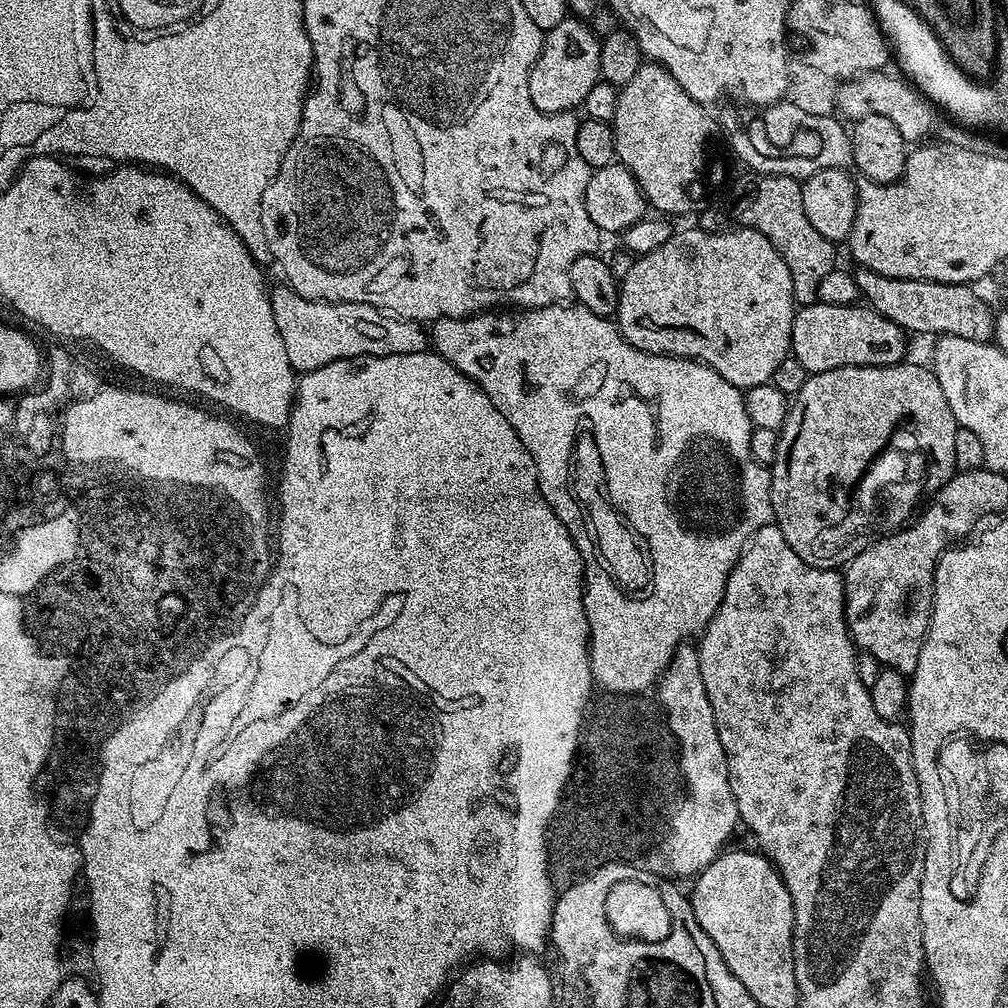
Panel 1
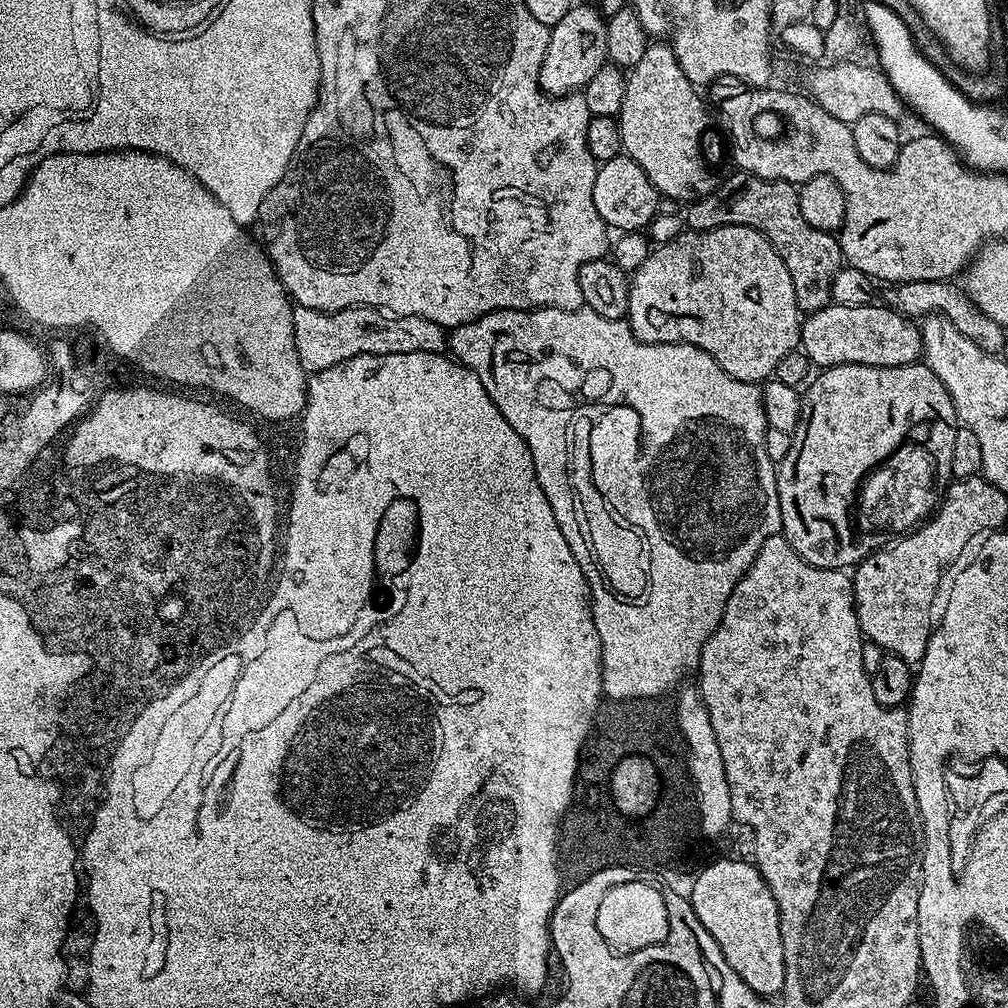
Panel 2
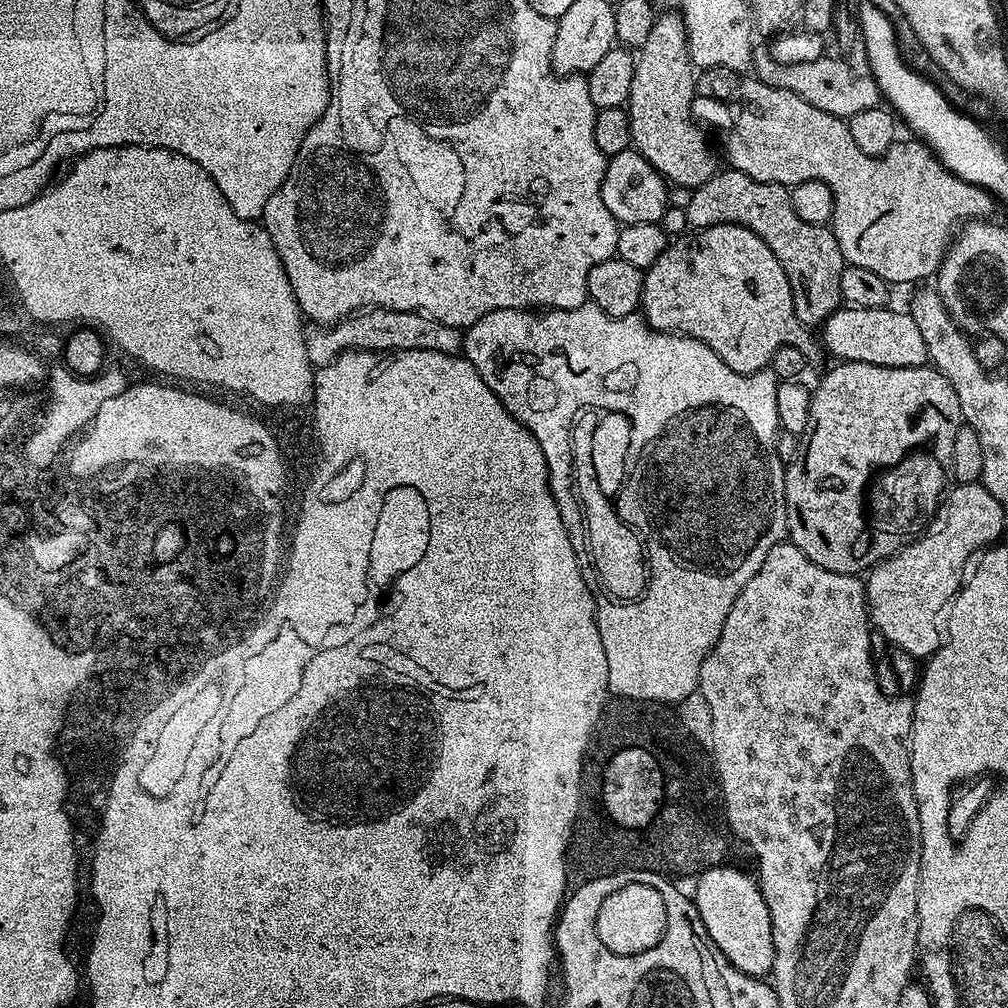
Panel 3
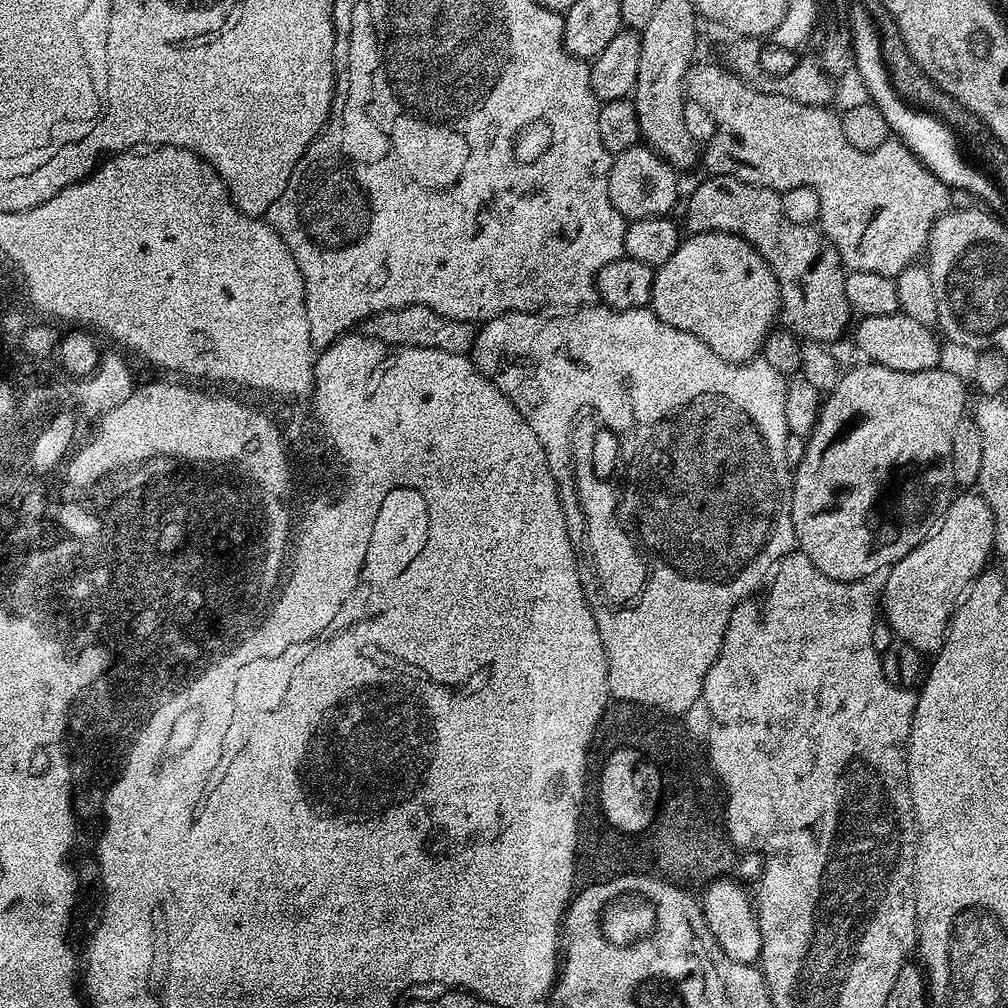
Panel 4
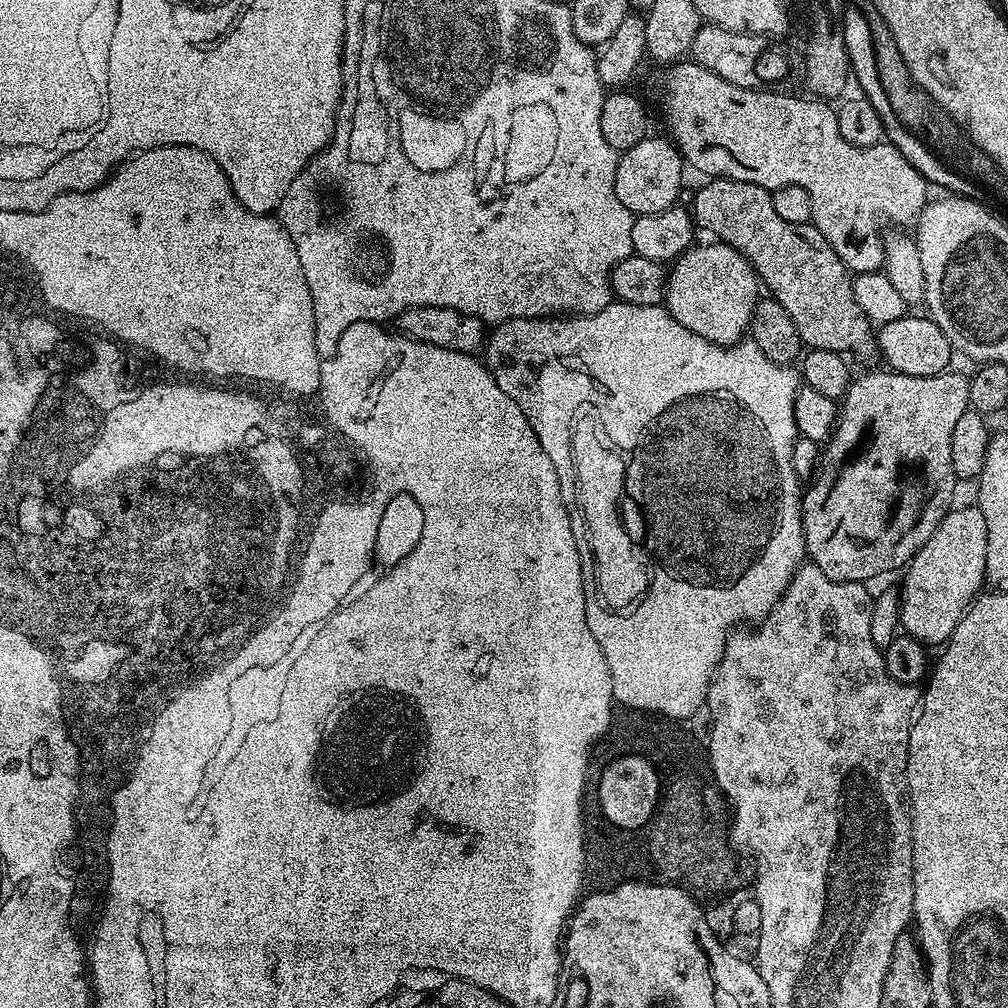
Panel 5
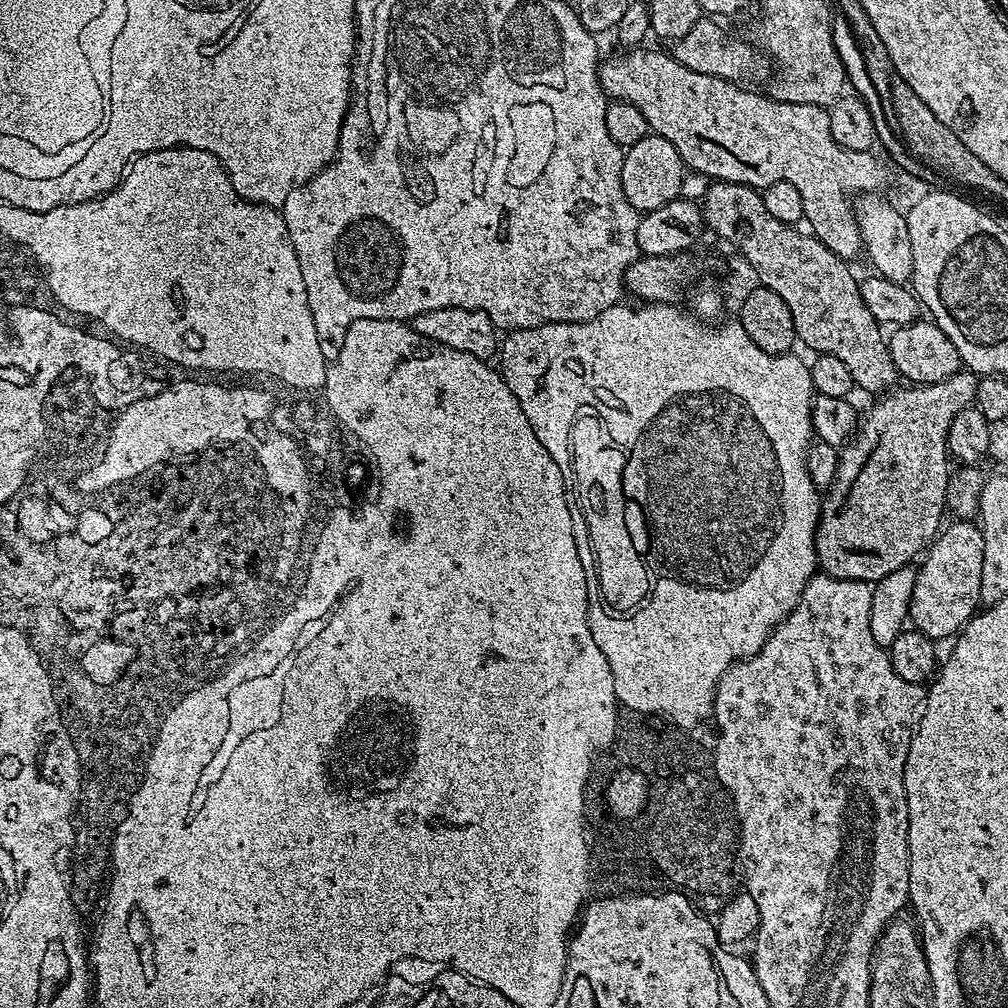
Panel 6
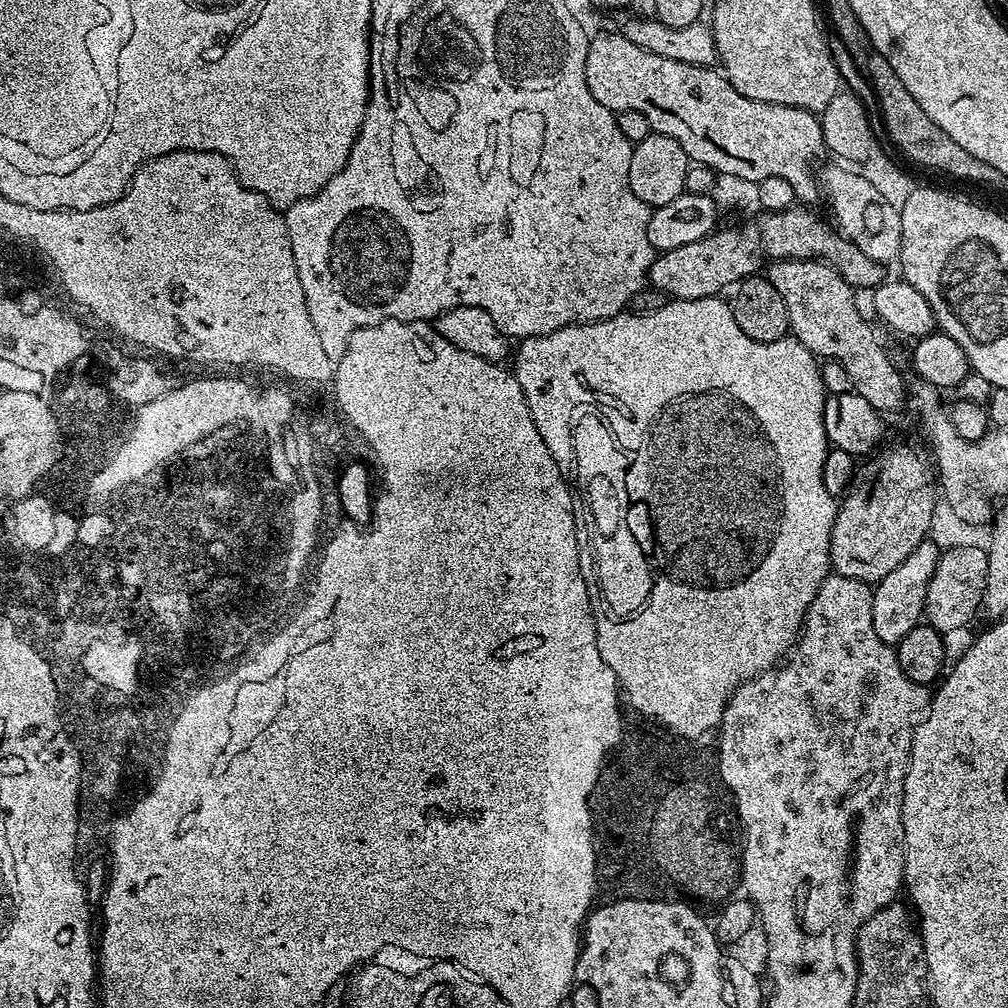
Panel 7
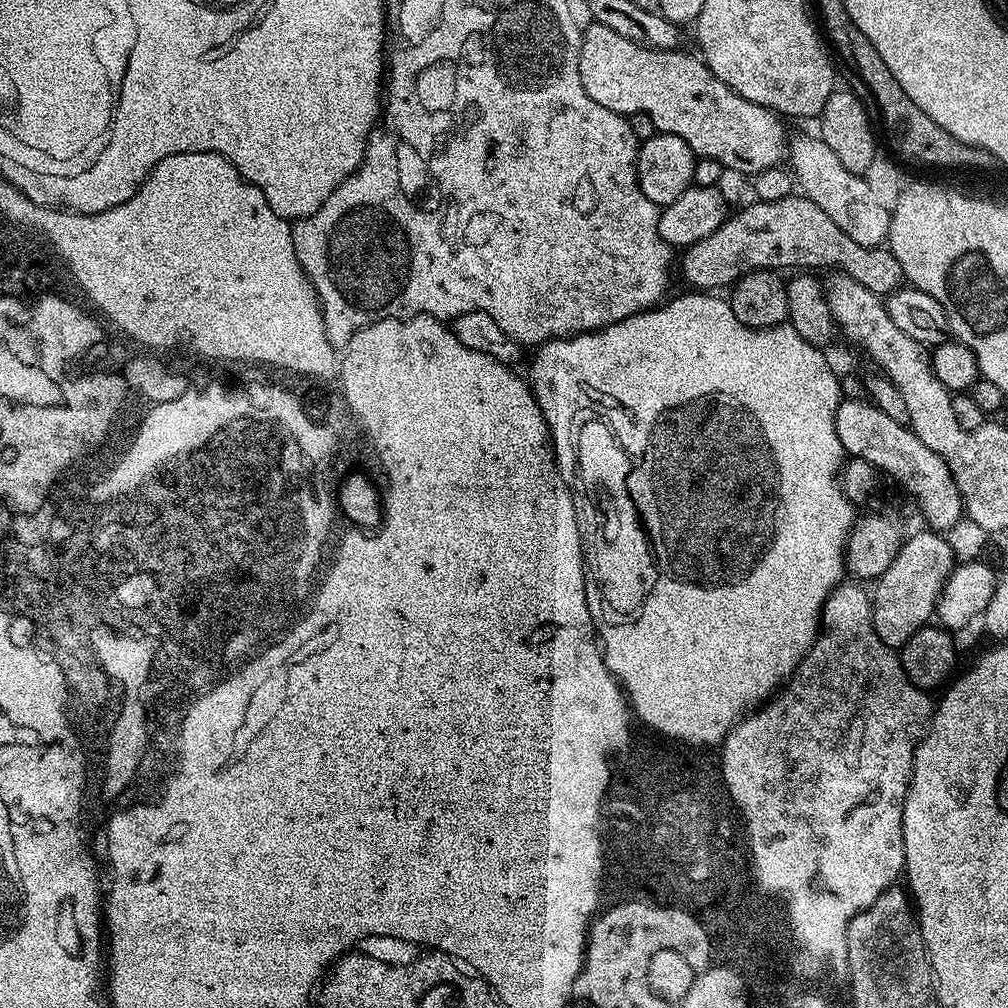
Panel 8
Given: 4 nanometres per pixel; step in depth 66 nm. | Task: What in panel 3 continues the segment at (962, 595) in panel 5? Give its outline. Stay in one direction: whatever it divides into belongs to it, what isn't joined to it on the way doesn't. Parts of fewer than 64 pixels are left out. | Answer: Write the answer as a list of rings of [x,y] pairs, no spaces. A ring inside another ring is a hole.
[[[983,483],[956,484],[949,487],[927,531],[894,555],[887,556],[867,573],[864,597],[868,599],[868,618],[871,627],[883,635],[891,647],[906,650],[906,654],[917,658],[931,657],[942,643],[942,628],[941,625],[940,628],[936,625],[936,619],[939,616],[941,619],[952,597],[956,595],[962,583],[964,563],[968,559],[971,561],[985,546],[995,545],[999,541],[996,539],[1004,532],[1004,520],[1006,514],[998,498],[994,498],[994,494],[990,494],[990,490],[986,490]]]

